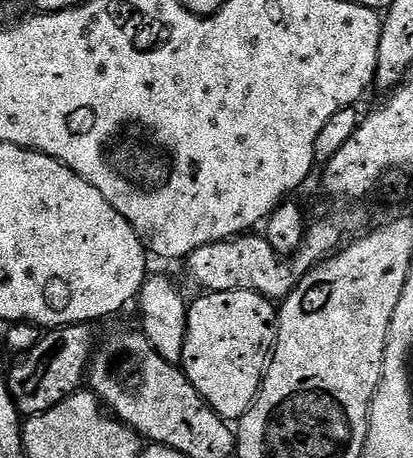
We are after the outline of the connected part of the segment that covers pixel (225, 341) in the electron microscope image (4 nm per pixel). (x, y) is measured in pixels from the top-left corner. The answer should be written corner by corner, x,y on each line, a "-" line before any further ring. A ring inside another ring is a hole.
211,291
201,293
197,300
188,304
189,316
187,317
187,337
183,345
183,357
179,364
191,385
203,397
206,405
226,421
239,421
251,409
251,405
261,392
261,381
265,378
265,369
273,353
273,345
277,342
277,312
278,308
263,295
256,295
254,291

